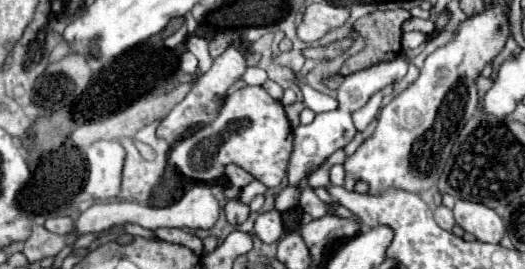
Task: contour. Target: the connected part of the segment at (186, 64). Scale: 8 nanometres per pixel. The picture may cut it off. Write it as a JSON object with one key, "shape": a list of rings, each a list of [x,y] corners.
{"shape":[[[185,52],[181,56],[181,72],[185,72],[185,74],[197,74],[197,58],[191,52]]]}

